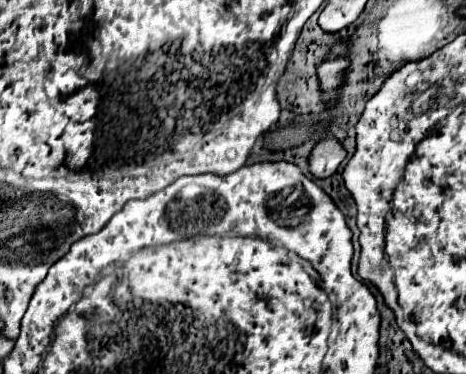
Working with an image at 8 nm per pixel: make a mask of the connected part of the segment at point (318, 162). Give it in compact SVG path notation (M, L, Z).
M327 135L311 151L309 171L315 177L329 177L329 175L333 175L337 171L339 163L345 159L345 155L347 153L345 153L343 145L333 135Z

